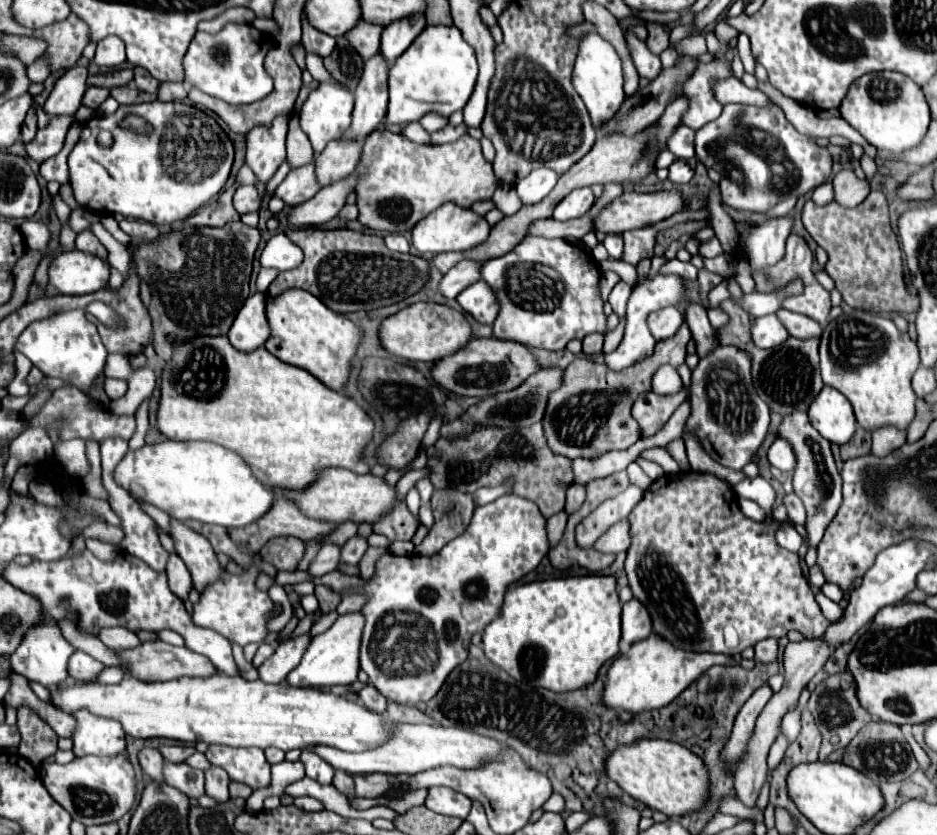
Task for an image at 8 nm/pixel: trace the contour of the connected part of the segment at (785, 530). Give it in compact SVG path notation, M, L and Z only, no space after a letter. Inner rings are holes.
M782 524L778 530L776 530L776 542L790 550L790 552L798 552L798 548L802 546L802 536L796 532L794 526L790 524Z

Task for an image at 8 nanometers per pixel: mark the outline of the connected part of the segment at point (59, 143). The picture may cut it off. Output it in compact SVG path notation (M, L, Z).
M74 116L50 118L48 128L40 130L32 142L24 144L26 156L30 160L38 162L38 164L42 164L44 160L56 156L64 146L64 136L66 136L66 132L68 132L72 122L74 122Z

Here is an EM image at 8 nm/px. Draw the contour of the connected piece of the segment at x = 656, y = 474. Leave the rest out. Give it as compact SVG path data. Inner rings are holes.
M636 458L636 462L638 462L638 464L640 464L640 468L650 476L650 480L656 480L656 478L660 478L660 476L664 474L664 470L662 470L658 464L654 464L654 462L640 460L640 458Z

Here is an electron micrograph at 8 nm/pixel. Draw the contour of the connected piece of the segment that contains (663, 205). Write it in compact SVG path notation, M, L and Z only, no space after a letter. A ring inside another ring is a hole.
M662 190L662 192L652 192L652 194L624 192L620 198L616 198L598 214L598 220L594 220L594 224L596 224L596 230L604 234L622 234L626 230L634 230L634 228L642 228L642 226L650 226L660 220L666 220L672 214L680 212L684 204L686 200L680 190Z

